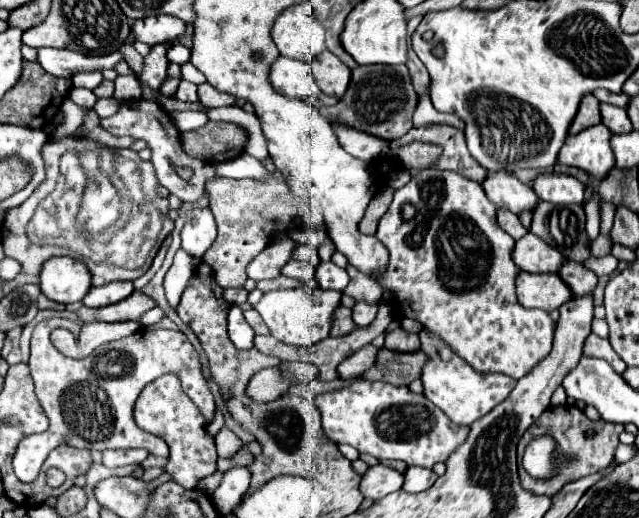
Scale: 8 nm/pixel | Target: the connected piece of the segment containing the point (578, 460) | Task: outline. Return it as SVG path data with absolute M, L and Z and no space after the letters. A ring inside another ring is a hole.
M551 406L547 408L535 424L529 426L529 430L521 436L519 446L517 446L517 458L519 458L519 478L523 488L535 492L535 494L547 494L547 496L555 496L567 482L575 482L587 474L595 474L605 470L615 456L615 448L619 446L619 434L623 432L623 424L613 424L613 422L605 422L605 420L597 420L591 422L577 406ZM593 430L593 436L587 436L587 432ZM537 436L549 436L559 444L559 454L555 460L555 476L553 478L533 478L527 474L527 470L523 468L523 452L527 448L527 444L537 438Z

